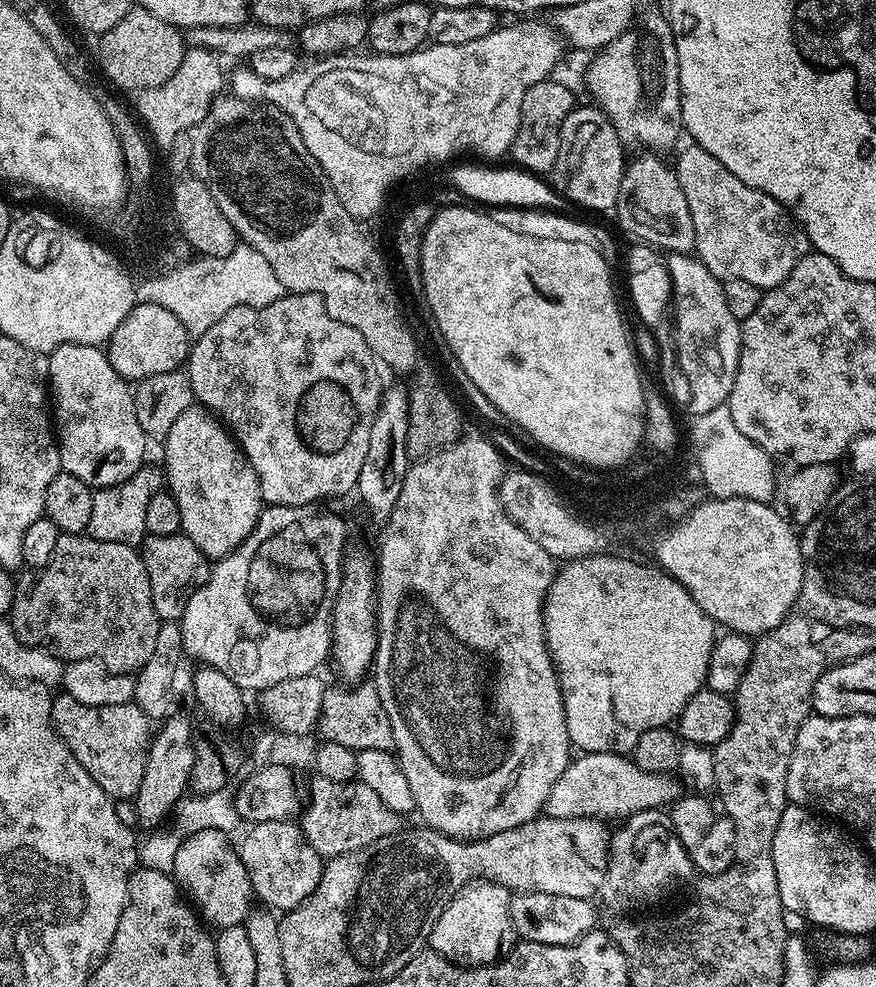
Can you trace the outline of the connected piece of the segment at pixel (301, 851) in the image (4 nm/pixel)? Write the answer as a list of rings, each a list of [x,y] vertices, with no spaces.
[[[291,819],[253,824],[244,841],[239,841],[240,860],[246,866],[253,893],[265,900],[272,910],[299,908],[301,902],[318,886],[324,873],[325,861],[310,846],[299,823]]]

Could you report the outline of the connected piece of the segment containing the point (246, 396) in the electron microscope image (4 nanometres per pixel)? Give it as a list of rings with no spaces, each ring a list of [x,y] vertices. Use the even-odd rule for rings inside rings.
[[[293,292],[280,296],[261,308],[254,306],[238,306],[226,310],[210,330],[191,341],[186,361],[186,375],[192,387],[193,397],[203,407],[211,410],[226,425],[229,432],[236,437],[236,442],[243,450],[244,456],[254,466],[260,479],[260,489],[265,505],[281,504],[282,506],[302,506],[324,502],[327,496],[344,496],[355,489],[358,478],[362,474],[362,466],[366,462],[366,450],[370,450],[370,426],[374,426],[374,418],[380,409],[380,398],[384,395],[385,385],[380,384],[381,365],[376,356],[366,346],[366,338],[354,330],[354,326],[346,326],[346,322],[338,322],[338,318],[330,318],[324,305],[324,299],[313,292]]]

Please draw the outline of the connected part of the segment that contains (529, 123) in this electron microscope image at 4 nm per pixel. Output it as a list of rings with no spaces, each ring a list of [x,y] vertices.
[[[553,78],[538,82],[526,90],[526,98],[522,98],[522,118],[518,126],[518,134],[510,149],[511,163],[527,172],[537,174],[551,173],[558,162],[558,146],[562,134],[562,122],[566,122],[566,114],[577,107],[578,100],[572,97],[567,83],[560,83]]]

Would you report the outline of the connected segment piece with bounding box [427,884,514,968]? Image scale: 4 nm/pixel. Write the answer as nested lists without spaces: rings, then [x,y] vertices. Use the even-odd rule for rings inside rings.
[[[492,884],[488,892],[488,905],[480,916],[480,924],[468,925],[464,920],[456,920],[452,928],[445,922],[433,924],[428,935],[427,947],[433,952],[440,952],[450,962],[461,968],[480,968],[483,964],[495,964],[514,947],[514,929],[512,927],[513,893],[501,884]]]

